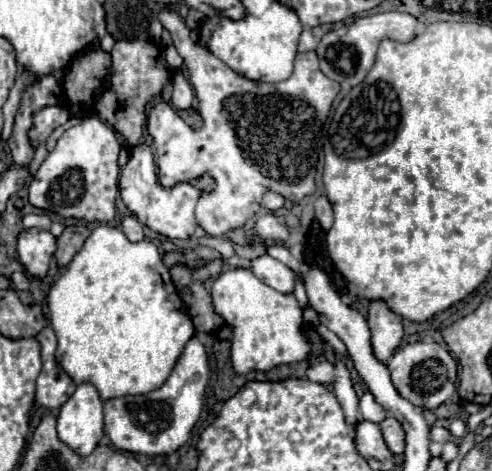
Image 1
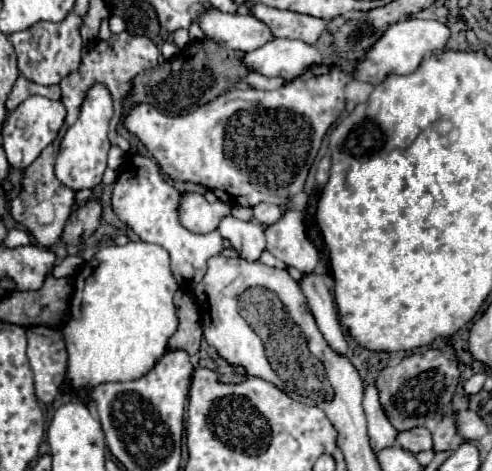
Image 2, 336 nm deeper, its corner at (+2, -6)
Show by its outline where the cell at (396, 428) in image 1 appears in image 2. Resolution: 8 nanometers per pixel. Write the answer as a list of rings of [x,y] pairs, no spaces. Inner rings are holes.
[[[417,426],[417,430],[405,430],[397,434],[397,446],[401,446],[403,450],[409,450],[413,454],[423,452],[423,450],[431,450],[433,448],[433,438],[431,432],[425,426]]]

